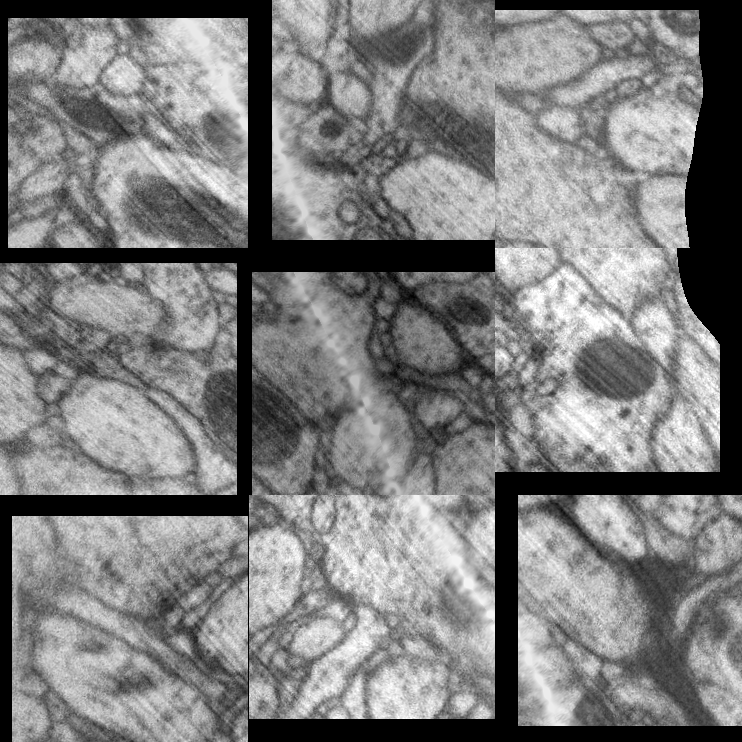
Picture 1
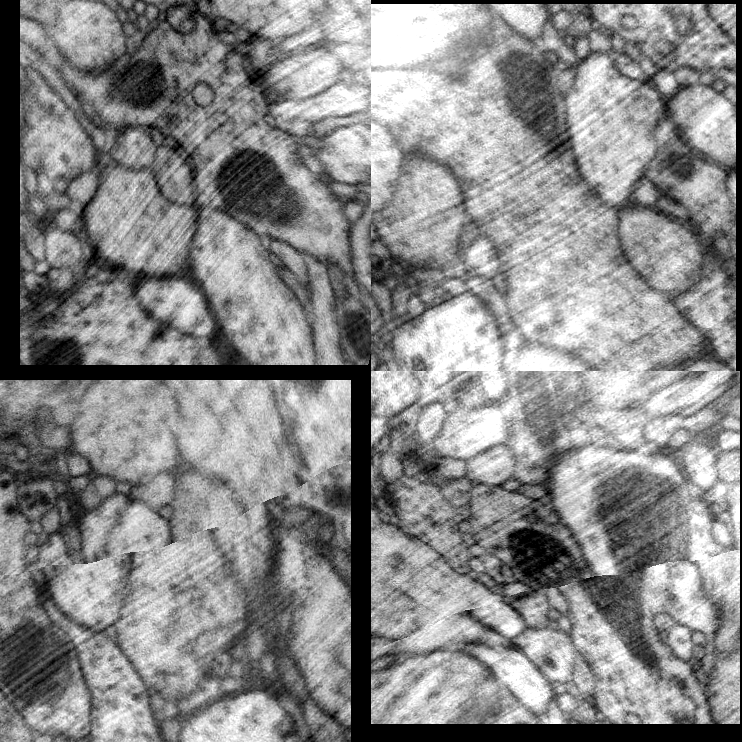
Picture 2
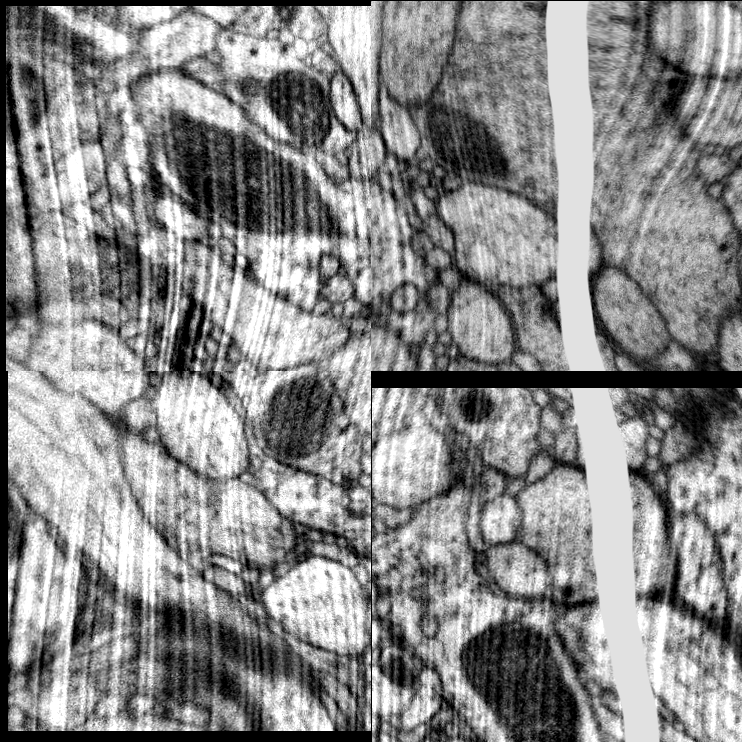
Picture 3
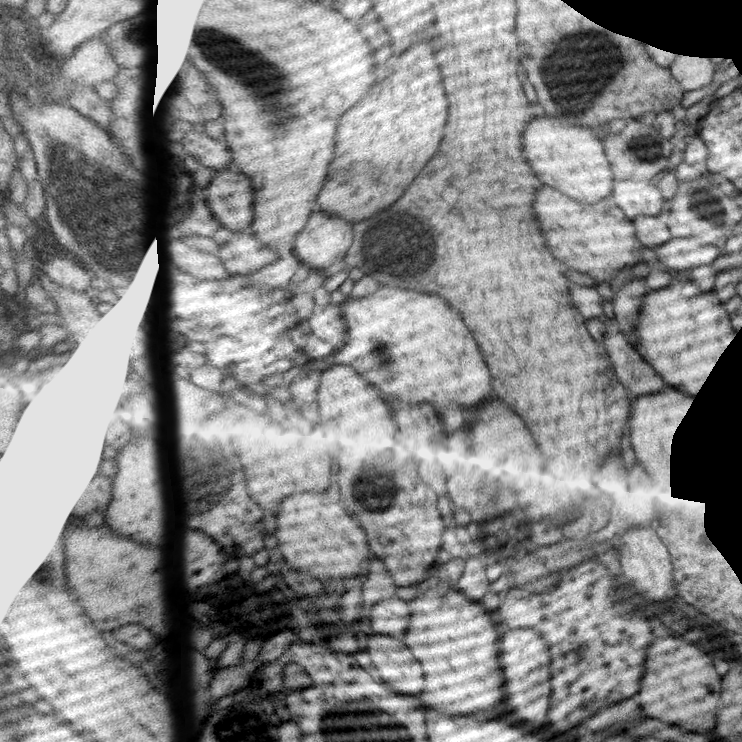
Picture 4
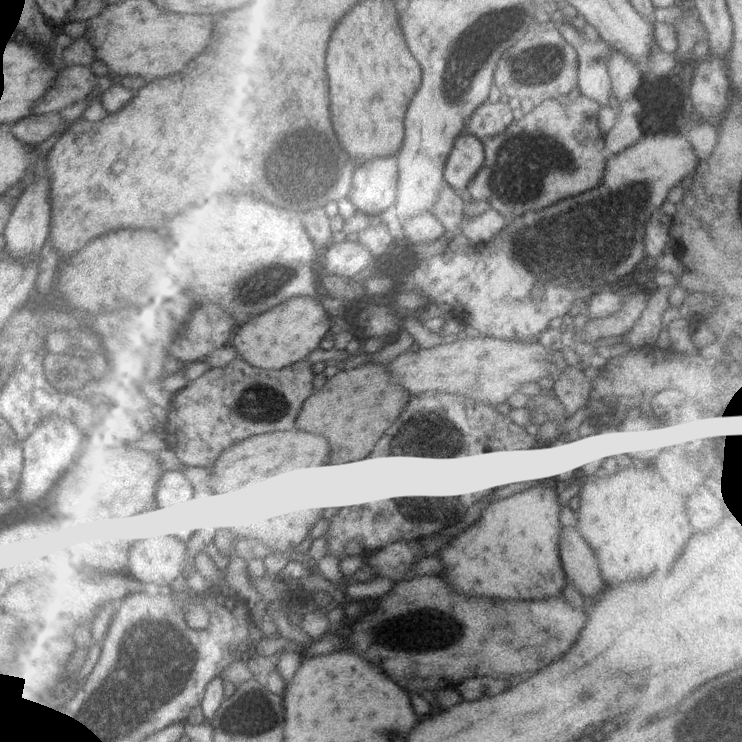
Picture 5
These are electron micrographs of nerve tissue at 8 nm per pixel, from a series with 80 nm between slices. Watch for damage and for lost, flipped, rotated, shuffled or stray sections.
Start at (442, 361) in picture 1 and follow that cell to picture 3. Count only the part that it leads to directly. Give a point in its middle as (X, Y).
(481, 324)

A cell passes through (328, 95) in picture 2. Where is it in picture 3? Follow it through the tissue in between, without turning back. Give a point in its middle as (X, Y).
(432, 691)

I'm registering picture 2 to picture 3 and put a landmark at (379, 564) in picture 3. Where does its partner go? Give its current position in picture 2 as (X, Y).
(185, 42)

